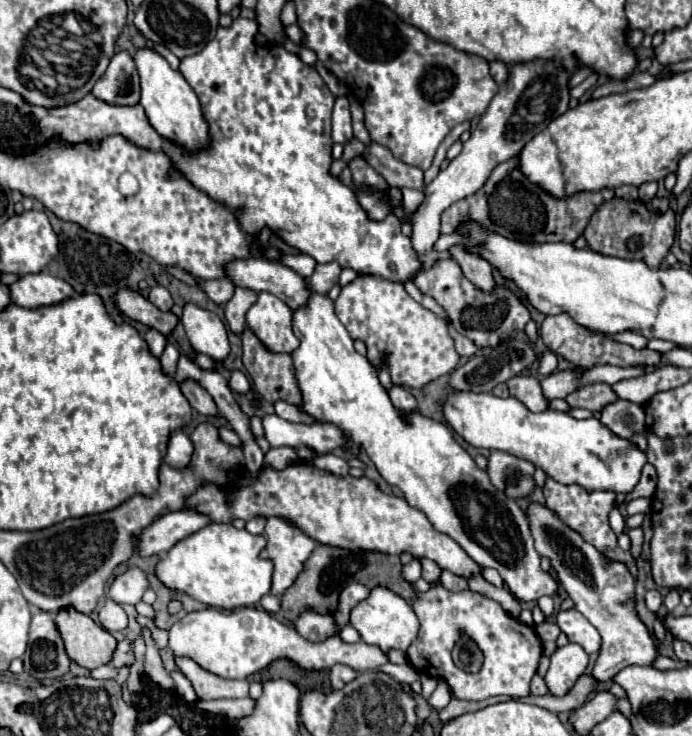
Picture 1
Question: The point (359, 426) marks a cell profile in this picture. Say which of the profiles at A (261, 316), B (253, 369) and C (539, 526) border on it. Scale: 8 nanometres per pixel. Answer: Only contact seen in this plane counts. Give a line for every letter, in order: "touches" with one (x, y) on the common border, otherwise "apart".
A: touches (294, 333)
B: touches (296, 379)
C: touches (531, 535)

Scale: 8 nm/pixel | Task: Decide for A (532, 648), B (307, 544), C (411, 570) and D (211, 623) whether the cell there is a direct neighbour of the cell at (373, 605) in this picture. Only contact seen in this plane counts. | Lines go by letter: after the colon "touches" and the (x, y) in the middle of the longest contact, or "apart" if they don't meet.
A: touches (418, 622)
B: apart
C: apart
D: touches (374, 644)

